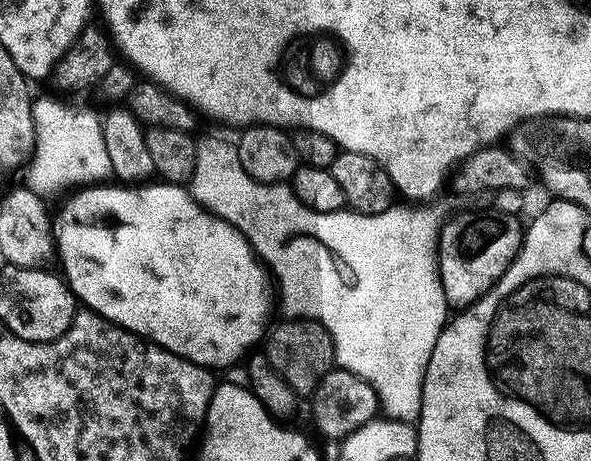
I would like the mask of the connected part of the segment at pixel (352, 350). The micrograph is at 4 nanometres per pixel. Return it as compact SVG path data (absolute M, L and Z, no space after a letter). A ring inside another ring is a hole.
M205 137L197 141L197 163L191 182L191 196L202 209L207 209L216 217L221 217L227 224L234 225L246 237L249 244L253 246L254 253L257 254L258 258L263 259L264 264L272 271L276 282L278 279L281 283L279 301L280 304L281 301L285 304L285 309L289 312L286 314L293 319L308 319L319 322L325 328L326 333L331 335L336 364L340 368L359 375L359 379L363 379L368 383L375 391L377 400L382 406L391 404L393 397L420 398L421 388L425 382L425 372L429 366L431 355L435 351L435 343L447 324L447 316L445 317L447 302L445 292L441 286L441 271L439 268L439 242L443 228L443 218L441 219L439 210L426 209L429 207L423 203L418 205L401 203L405 205L398 204L379 215L367 215L366 213L354 213L352 211L317 213L315 210L306 207L293 194L293 190L288 184L264 185L262 181L257 181L251 175L247 175L236 148L232 144L229 146L227 142L220 141L217 137Z

